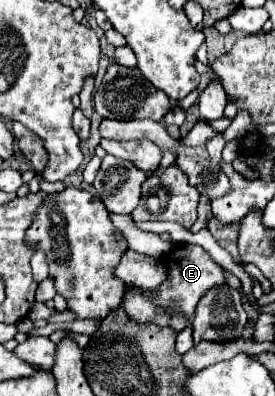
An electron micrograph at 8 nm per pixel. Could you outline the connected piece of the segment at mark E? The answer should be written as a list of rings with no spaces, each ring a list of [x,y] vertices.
[[[179,245],[173,253],[169,253],[165,257],[165,265],[169,271],[169,277],[167,281],[153,289],[153,293],[157,295],[157,299],[163,303],[163,305],[173,305],[175,309],[183,311],[185,317],[193,317],[195,313],[195,307],[199,303],[199,299],[213,287],[221,287],[227,283],[225,275],[223,275],[223,269],[211,259],[211,255],[199,247],[199,245]]]

